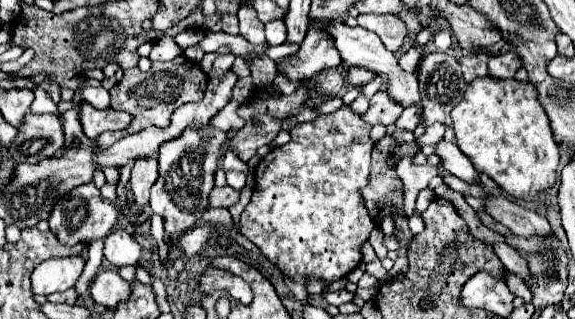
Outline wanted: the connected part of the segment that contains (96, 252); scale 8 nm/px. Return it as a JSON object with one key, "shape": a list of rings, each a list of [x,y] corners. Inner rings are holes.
{"shape":[[[93,240],[87,248],[87,264],[85,264],[85,270],[81,274],[81,278],[77,280],[75,284],[75,290],[79,292],[79,296],[89,290],[95,274],[99,272],[101,268],[101,258],[103,258],[103,240]]]}

